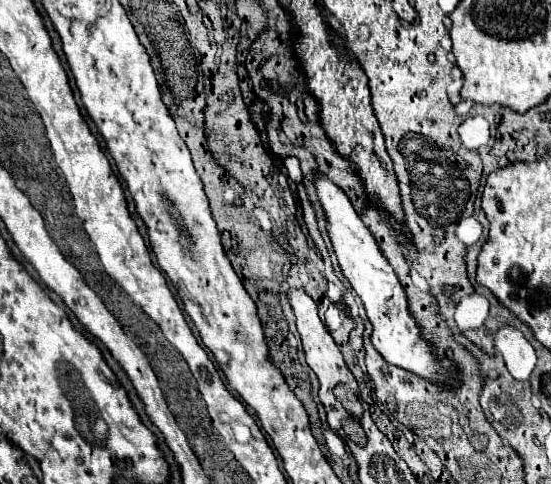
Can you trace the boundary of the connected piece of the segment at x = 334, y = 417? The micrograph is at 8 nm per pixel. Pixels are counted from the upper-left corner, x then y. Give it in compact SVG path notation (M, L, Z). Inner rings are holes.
M290 290L288 296L290 296L290 304L292 304L292 310L294 310L294 316L296 316L296 326L298 326L300 338L302 338L302 346L304 346L304 352L306 352L306 362L308 362L308 366L314 370L314 374L320 380L320 402L324 404L324 408L328 412L328 424L330 424L330 428L334 432L342 434L342 420L348 418L348 412L342 408L342 402L336 398L336 390L334 388L344 384L350 390L356 390L358 384L356 384L352 372L346 368L346 362L344 362L334 338L330 336L330 332L322 324L314 300L304 290Z

